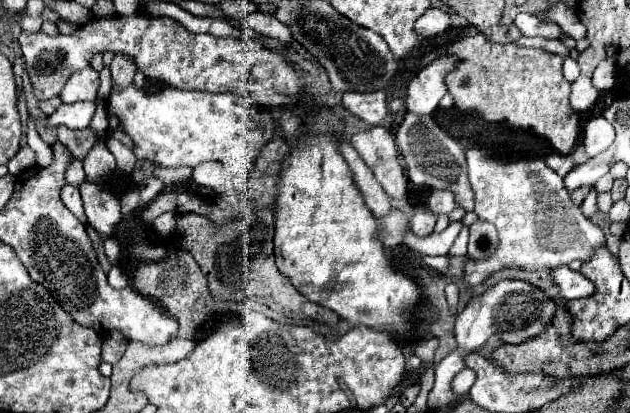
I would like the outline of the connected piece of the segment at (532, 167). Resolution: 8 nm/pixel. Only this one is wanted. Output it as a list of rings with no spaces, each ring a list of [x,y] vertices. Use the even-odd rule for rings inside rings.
[[[465,117],[465,137],[461,147],[467,157],[469,181],[475,193],[475,213],[481,221],[491,221],[499,231],[497,251],[489,259],[467,259],[463,265],[463,283],[481,285],[489,275],[503,269],[553,269],[571,261],[587,261],[599,245],[605,245],[603,231],[591,223],[571,201],[563,179],[545,165],[543,159],[521,159],[503,163],[493,159],[485,149],[471,143],[475,121]]]

